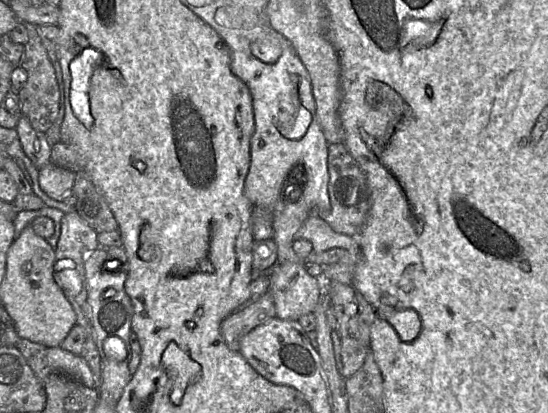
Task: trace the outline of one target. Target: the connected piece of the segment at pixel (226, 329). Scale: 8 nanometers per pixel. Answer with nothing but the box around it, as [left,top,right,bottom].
[220,291,275,352]

